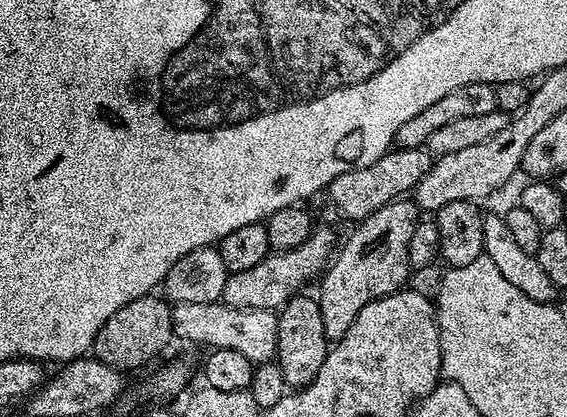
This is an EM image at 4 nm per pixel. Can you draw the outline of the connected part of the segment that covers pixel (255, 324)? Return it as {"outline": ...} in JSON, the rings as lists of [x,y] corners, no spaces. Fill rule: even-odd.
{"outline":[[[222,301],[208,304],[177,304],[171,309],[170,319],[174,325],[174,338],[183,338],[186,342],[199,342],[205,348],[223,350],[232,348],[232,352],[241,352],[255,364],[273,363],[278,353],[278,315],[273,310],[256,308],[255,310],[233,310]]]}

